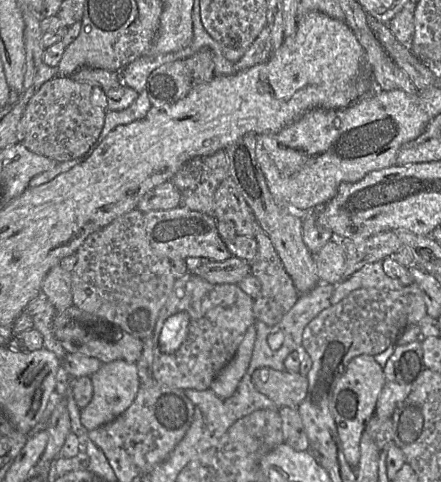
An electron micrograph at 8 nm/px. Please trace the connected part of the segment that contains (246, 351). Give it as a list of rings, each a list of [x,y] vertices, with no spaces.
[[[251,325],[238,346],[235,356],[212,381],[209,389],[219,398],[226,399],[235,392],[248,368],[254,348],[255,335],[255,327]]]

